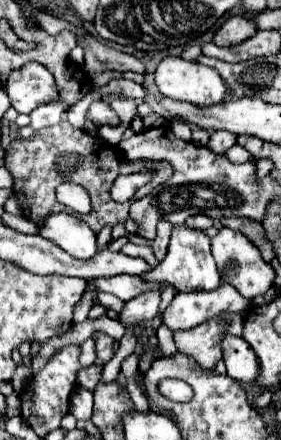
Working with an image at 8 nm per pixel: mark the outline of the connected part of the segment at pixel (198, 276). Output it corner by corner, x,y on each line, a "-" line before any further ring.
186,225
174,227
166,259
156,269
142,273
140,279
144,279
144,283
168,281
176,287
176,291
214,291
222,283
216,261
210,253
210,239
204,231
196,231

